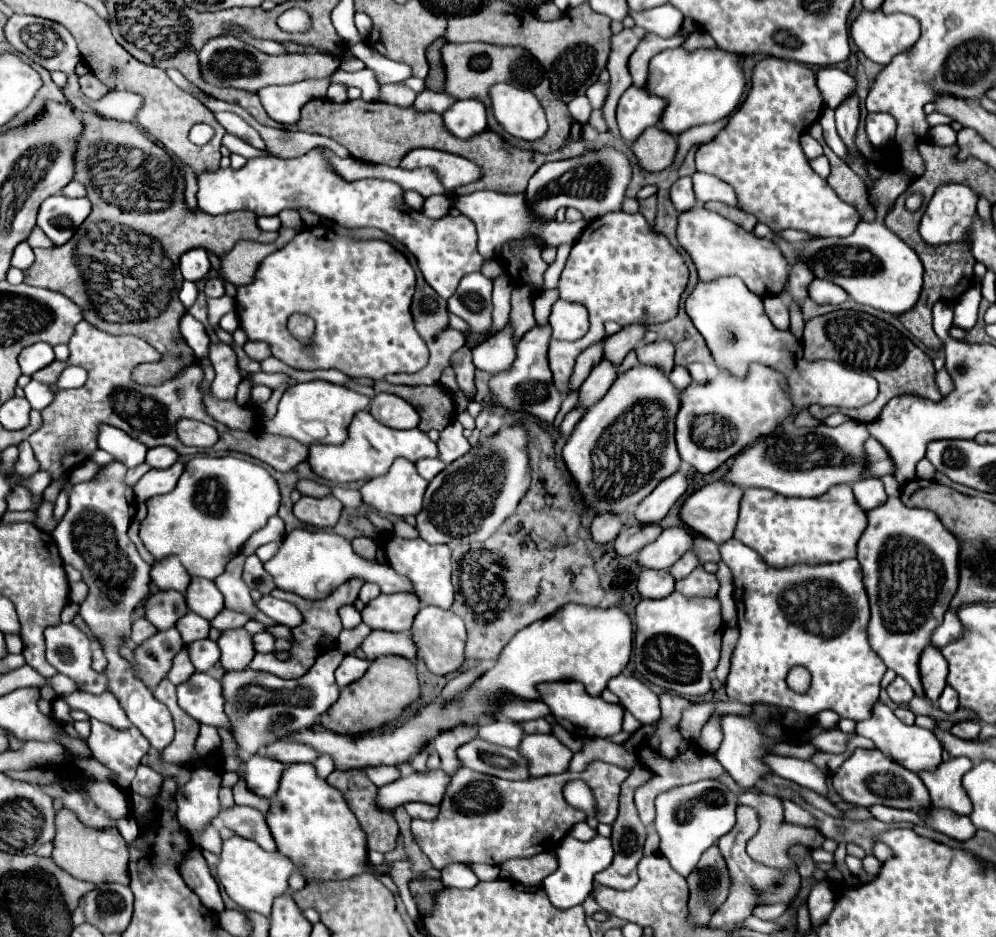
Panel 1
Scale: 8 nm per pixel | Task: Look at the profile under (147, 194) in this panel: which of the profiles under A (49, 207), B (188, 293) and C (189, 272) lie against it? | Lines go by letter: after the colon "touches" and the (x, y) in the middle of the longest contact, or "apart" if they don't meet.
A: touches (81, 224)
B: touches (179, 297)
C: touches (181, 255)

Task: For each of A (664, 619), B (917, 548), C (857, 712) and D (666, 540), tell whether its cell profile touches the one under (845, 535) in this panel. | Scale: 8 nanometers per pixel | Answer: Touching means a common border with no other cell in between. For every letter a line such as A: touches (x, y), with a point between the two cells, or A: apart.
A: apart
B: touches (861, 534)
C: touches (791, 564)
D: apart

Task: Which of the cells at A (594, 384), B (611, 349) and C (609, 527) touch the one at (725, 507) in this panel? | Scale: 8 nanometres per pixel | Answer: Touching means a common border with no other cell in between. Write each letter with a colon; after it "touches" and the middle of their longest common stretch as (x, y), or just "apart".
A: apart
B: apart
C: apart

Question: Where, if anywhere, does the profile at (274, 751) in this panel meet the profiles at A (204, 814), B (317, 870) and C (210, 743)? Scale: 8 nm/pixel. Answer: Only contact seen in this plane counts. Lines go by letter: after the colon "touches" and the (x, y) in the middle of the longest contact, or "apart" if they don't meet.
A: apart
B: touches (299, 762)
C: apart

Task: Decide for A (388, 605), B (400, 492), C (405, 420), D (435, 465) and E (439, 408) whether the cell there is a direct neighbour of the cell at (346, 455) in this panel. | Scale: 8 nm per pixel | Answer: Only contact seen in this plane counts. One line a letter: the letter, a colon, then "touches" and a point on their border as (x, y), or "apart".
A: apart
B: touches (391, 466)
C: touches (388, 425)
D: touches (425, 457)
E: touches (422, 430)

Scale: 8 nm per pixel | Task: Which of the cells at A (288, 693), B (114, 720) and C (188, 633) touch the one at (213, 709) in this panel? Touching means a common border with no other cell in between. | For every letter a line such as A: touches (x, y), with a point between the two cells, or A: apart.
A: touches (224, 705)
B: apart
C: apart

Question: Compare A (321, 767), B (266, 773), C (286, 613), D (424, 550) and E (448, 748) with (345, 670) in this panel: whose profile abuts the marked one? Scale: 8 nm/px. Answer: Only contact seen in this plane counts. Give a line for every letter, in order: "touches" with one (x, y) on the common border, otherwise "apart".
A: apart
B: apart
C: apart
D: apart
E: apart

